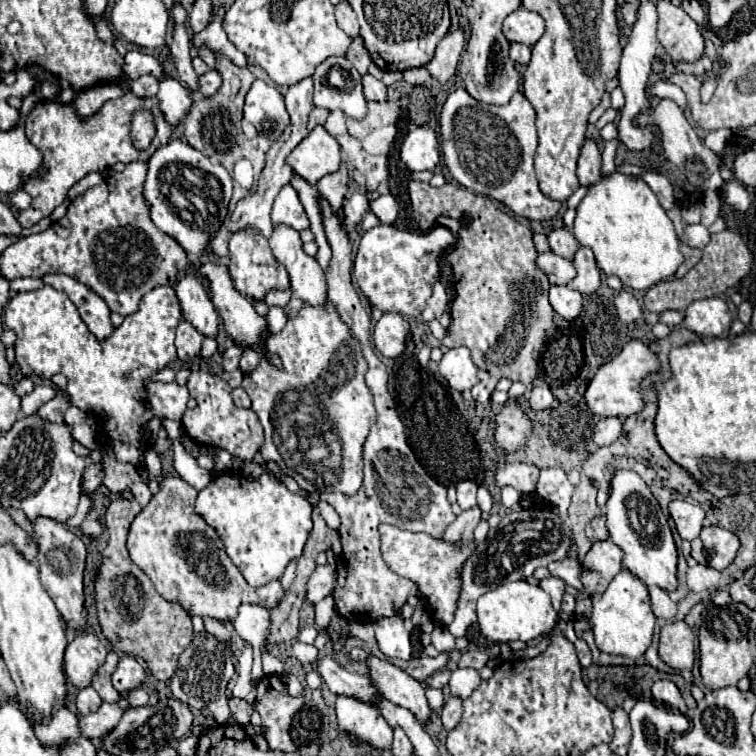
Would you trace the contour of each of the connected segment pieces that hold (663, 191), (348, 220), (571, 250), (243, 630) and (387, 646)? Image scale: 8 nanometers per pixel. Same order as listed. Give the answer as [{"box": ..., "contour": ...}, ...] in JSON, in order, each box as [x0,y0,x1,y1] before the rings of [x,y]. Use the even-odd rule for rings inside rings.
[{"box":[639,171,675,209],"contour":[[[647,171],[647,173],[639,175],[639,179],[643,179],[653,189],[653,193],[659,197],[659,203],[661,203],[663,209],[671,209],[675,205],[673,185],[671,185],[671,181],[665,175],[655,173],[655,171]]]},{"box":[343,193,371,231],"contour":[[[353,193],[345,201],[345,207],[343,207],[343,211],[345,211],[345,221],[343,221],[345,231],[351,231],[361,221],[361,217],[369,211],[369,203],[371,203],[369,197],[363,195],[363,193]]]},{"box":[549,227,579,259],"contour":[[[557,227],[549,233],[549,245],[551,245],[551,251],[561,255],[561,257],[567,257],[567,259],[573,259],[579,243],[577,239],[571,235],[571,231],[567,227]]]},{"box":[233,605,269,647],"contour":[[[241,605],[233,619],[235,631],[253,647],[261,647],[269,631],[269,609],[261,605]]]},{"box":[373,615,413,659],"contour":[[[399,615],[389,619],[379,619],[373,623],[375,637],[383,655],[391,659],[411,659],[413,647],[409,639],[409,631],[403,627],[403,619]]]}]

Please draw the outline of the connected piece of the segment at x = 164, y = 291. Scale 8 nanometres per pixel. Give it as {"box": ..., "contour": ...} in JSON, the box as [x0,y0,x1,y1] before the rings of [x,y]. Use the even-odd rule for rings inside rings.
{"box":[5,285,189,465],"contour":[[[43,285],[41,289],[35,289],[35,291],[17,293],[5,305],[5,327],[17,335],[15,357],[17,357],[21,377],[37,375],[41,379],[49,379],[55,373],[63,373],[67,377],[67,393],[69,393],[71,401],[81,411],[91,413],[93,417],[101,419],[99,421],[101,423],[99,441],[103,445],[111,445],[115,451],[115,457],[119,461],[129,461],[133,465],[143,463],[145,443],[141,441],[141,427],[147,423],[147,419],[151,415],[157,415],[157,417],[167,417],[167,419],[179,421],[187,409],[189,391],[186,386],[181,386],[176,382],[168,384],[149,381],[149,377],[155,371],[167,367],[169,363],[173,363],[177,359],[173,341],[175,341],[175,327],[181,319],[183,319],[183,315],[181,315],[181,307],[179,307],[173,287],[155,287],[153,291],[145,293],[139,309],[135,313],[127,315],[125,321],[121,323],[121,325],[129,325],[129,329],[133,329],[133,339],[129,339],[129,349],[123,349],[121,343],[125,339],[107,339],[105,345],[99,345],[95,335],[81,321],[81,315],[77,313],[77,305],[73,305],[73,301],[69,301],[69,297],[65,293],[55,291],[51,285]]]}

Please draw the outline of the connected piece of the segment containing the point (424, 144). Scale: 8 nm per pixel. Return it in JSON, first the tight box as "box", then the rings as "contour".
{"box":[401,127,441,171],"contour":[[[411,127],[409,135],[405,137],[401,145],[401,159],[411,171],[425,171],[425,169],[435,169],[441,159],[441,147],[437,133],[427,127]]]}

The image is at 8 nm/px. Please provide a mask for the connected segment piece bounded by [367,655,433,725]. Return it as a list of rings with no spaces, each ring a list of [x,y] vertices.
[[[373,655],[371,659],[367,659],[367,665],[369,665],[369,675],[373,679],[373,685],[381,693],[385,693],[385,699],[409,709],[421,721],[421,725],[431,721],[433,711],[427,703],[425,689],[421,687],[419,681],[403,673],[399,667],[385,663]]]

